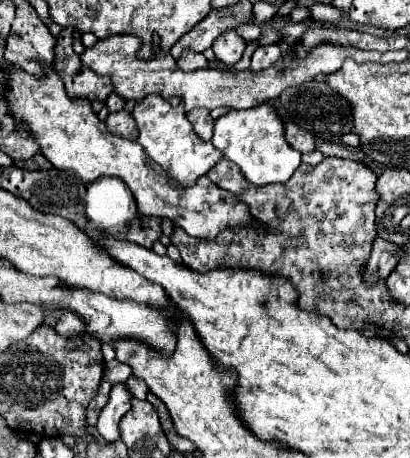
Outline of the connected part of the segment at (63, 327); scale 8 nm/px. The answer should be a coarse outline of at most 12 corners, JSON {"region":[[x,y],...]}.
{"region":[[62,311],[56,333],[64,337],[82,335],[84,323],[68,311]]}

